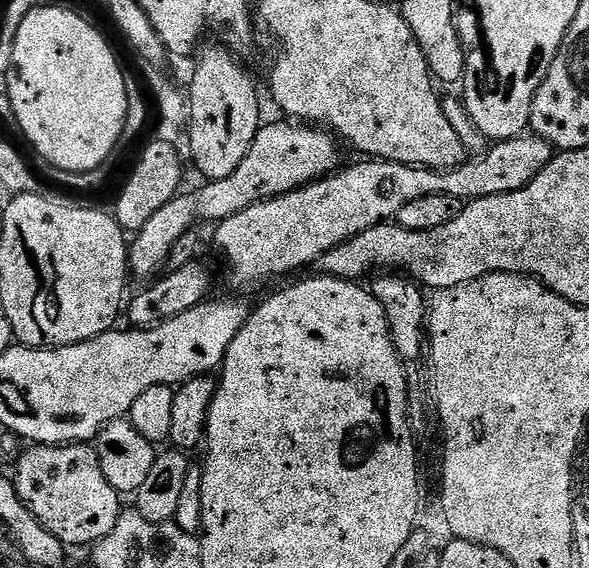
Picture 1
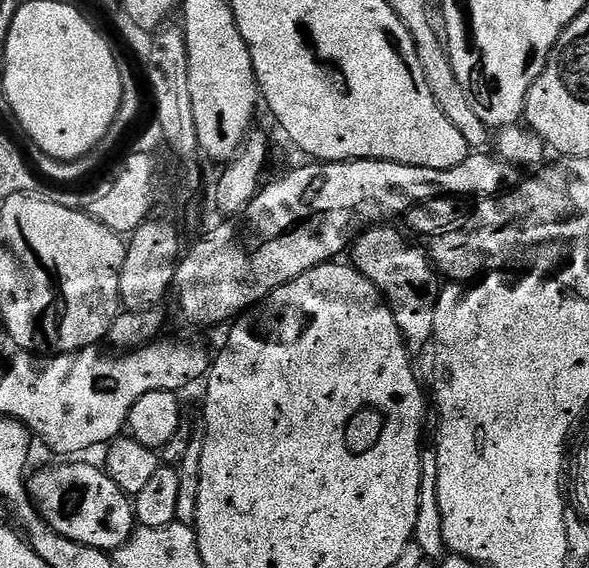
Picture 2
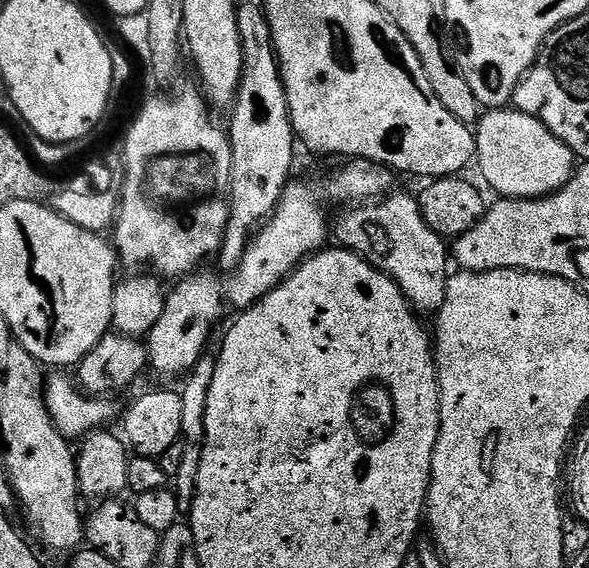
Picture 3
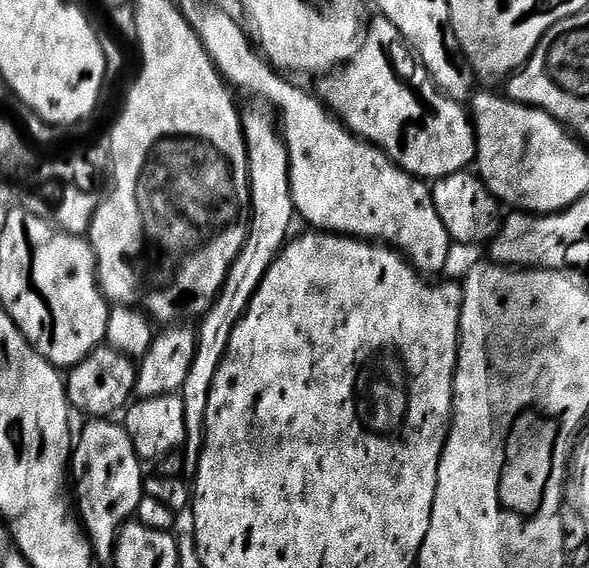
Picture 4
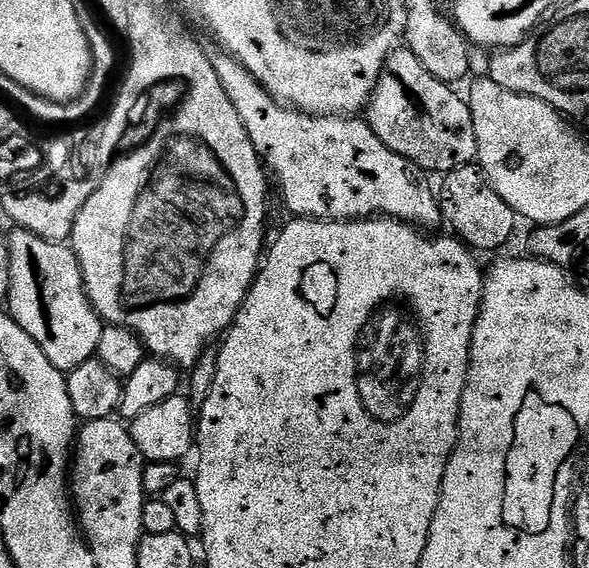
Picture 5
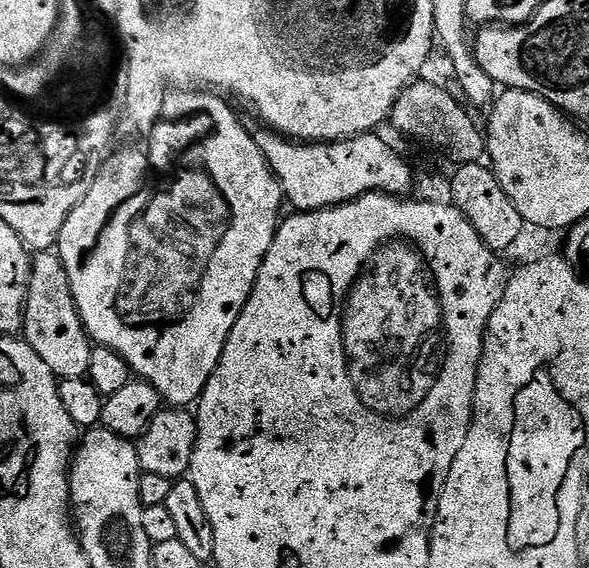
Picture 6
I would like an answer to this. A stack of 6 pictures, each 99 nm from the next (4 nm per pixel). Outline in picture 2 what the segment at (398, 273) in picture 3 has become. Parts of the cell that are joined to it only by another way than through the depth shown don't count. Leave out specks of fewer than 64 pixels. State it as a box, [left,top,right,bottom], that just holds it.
[350,222,442,354]

